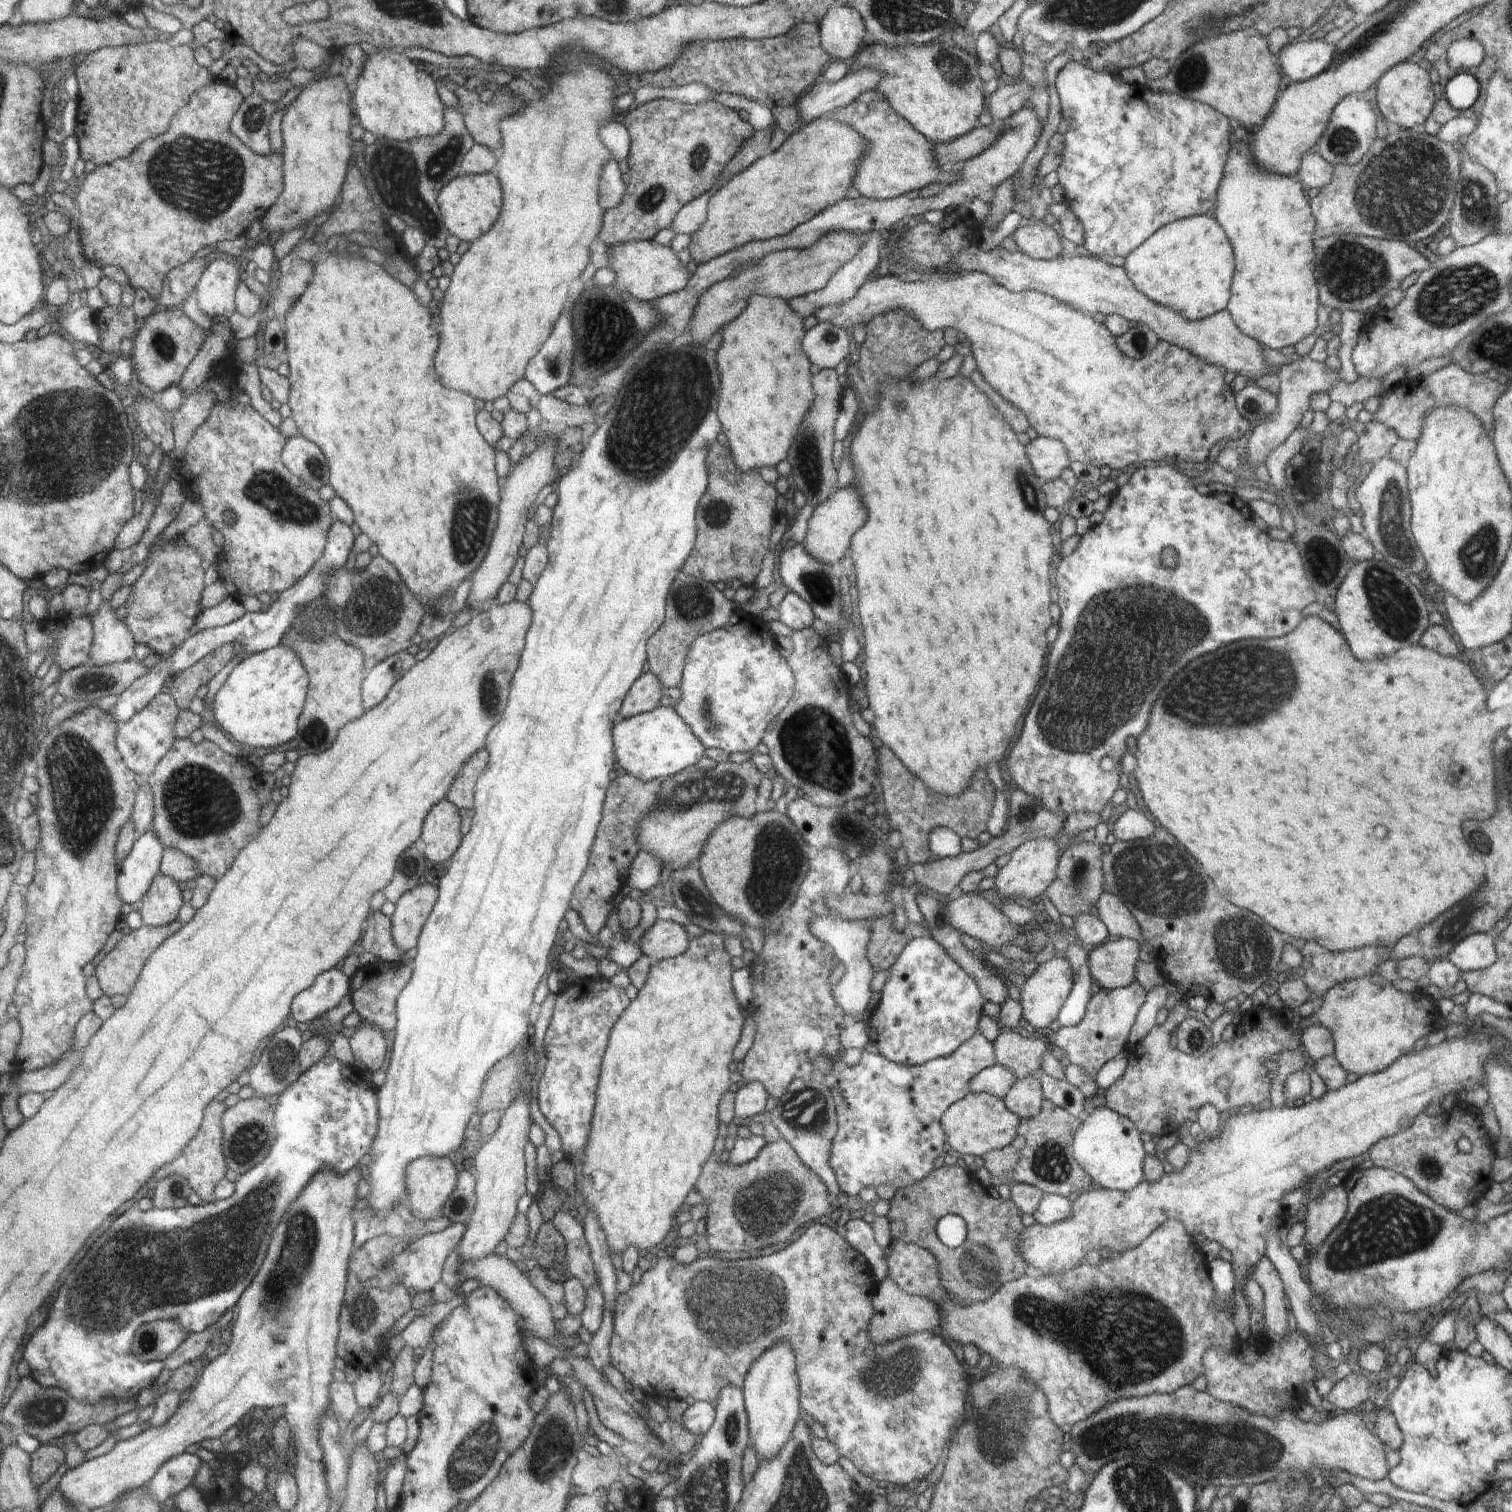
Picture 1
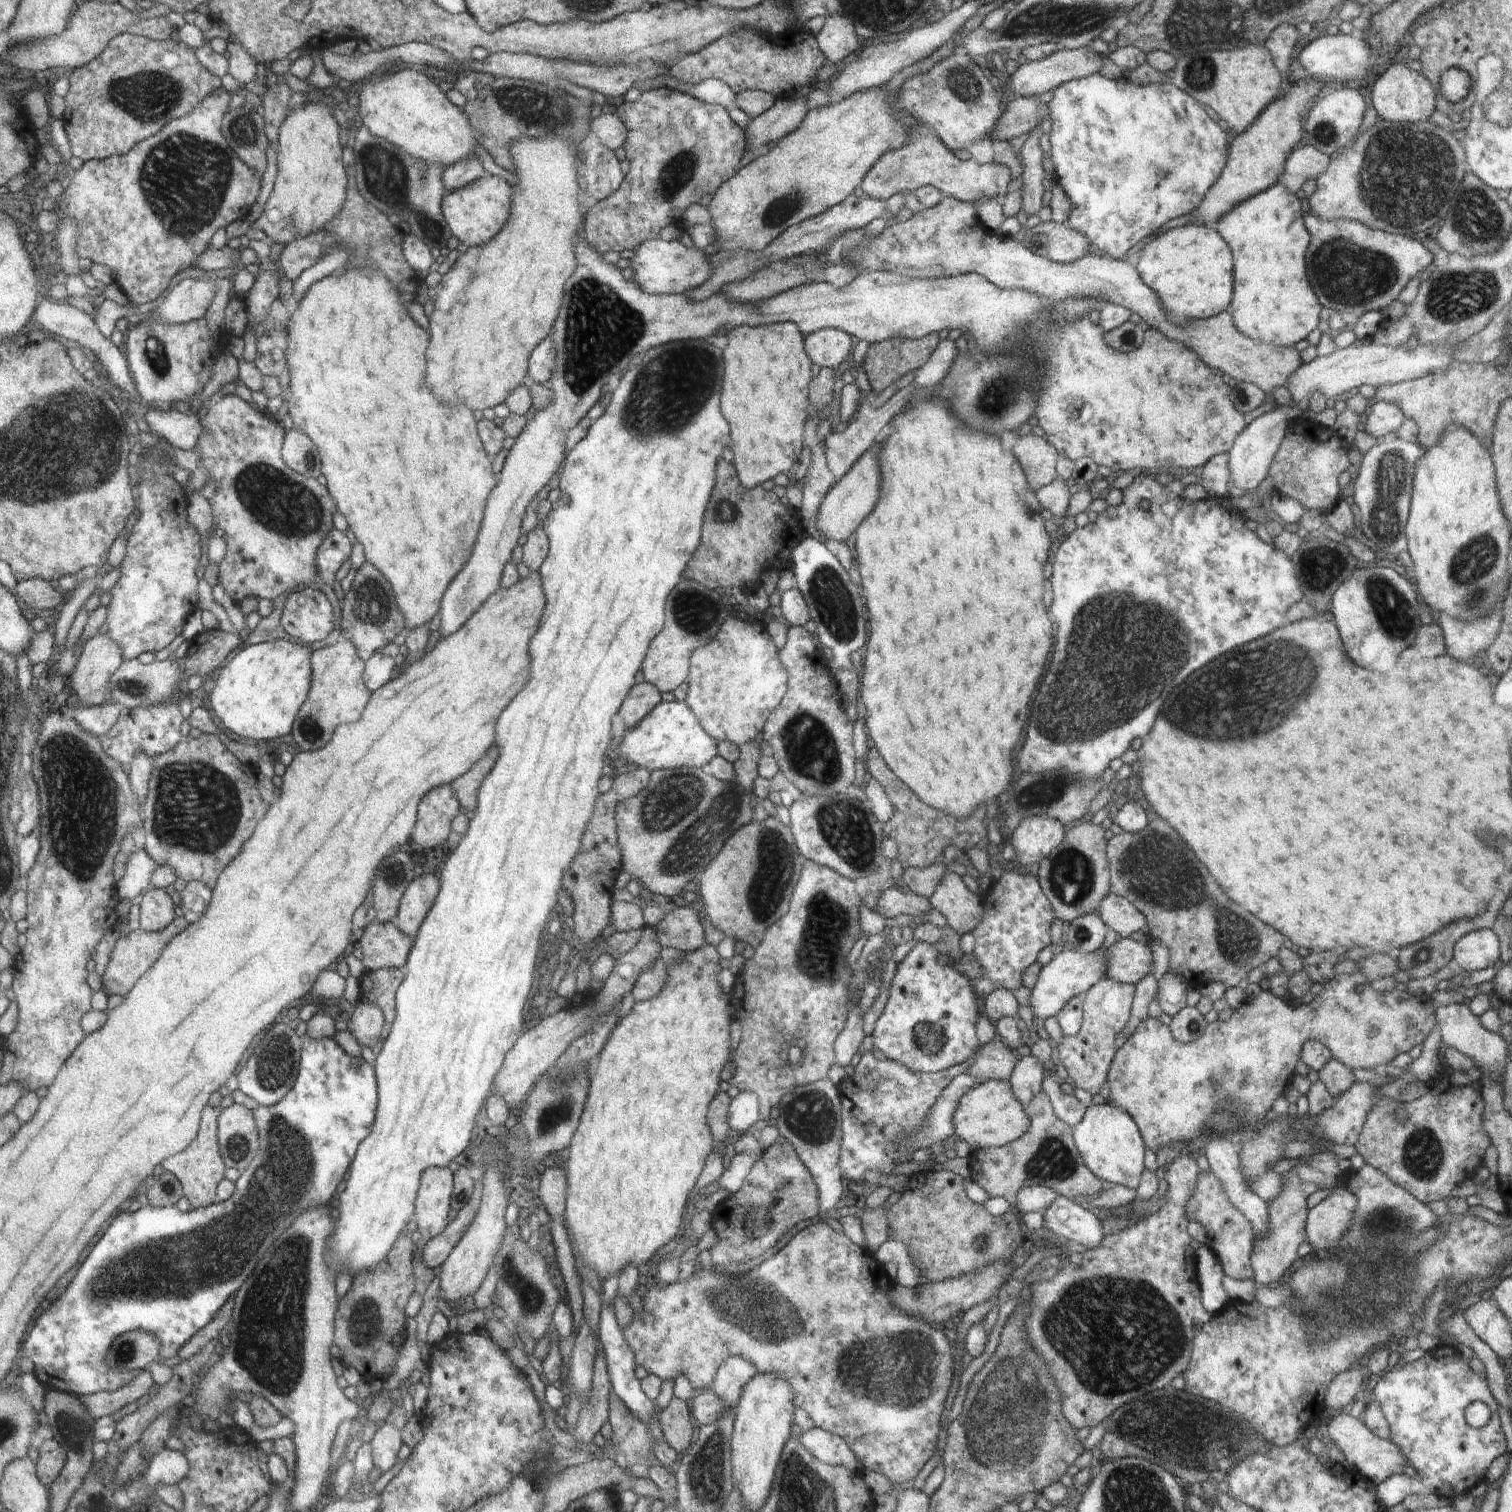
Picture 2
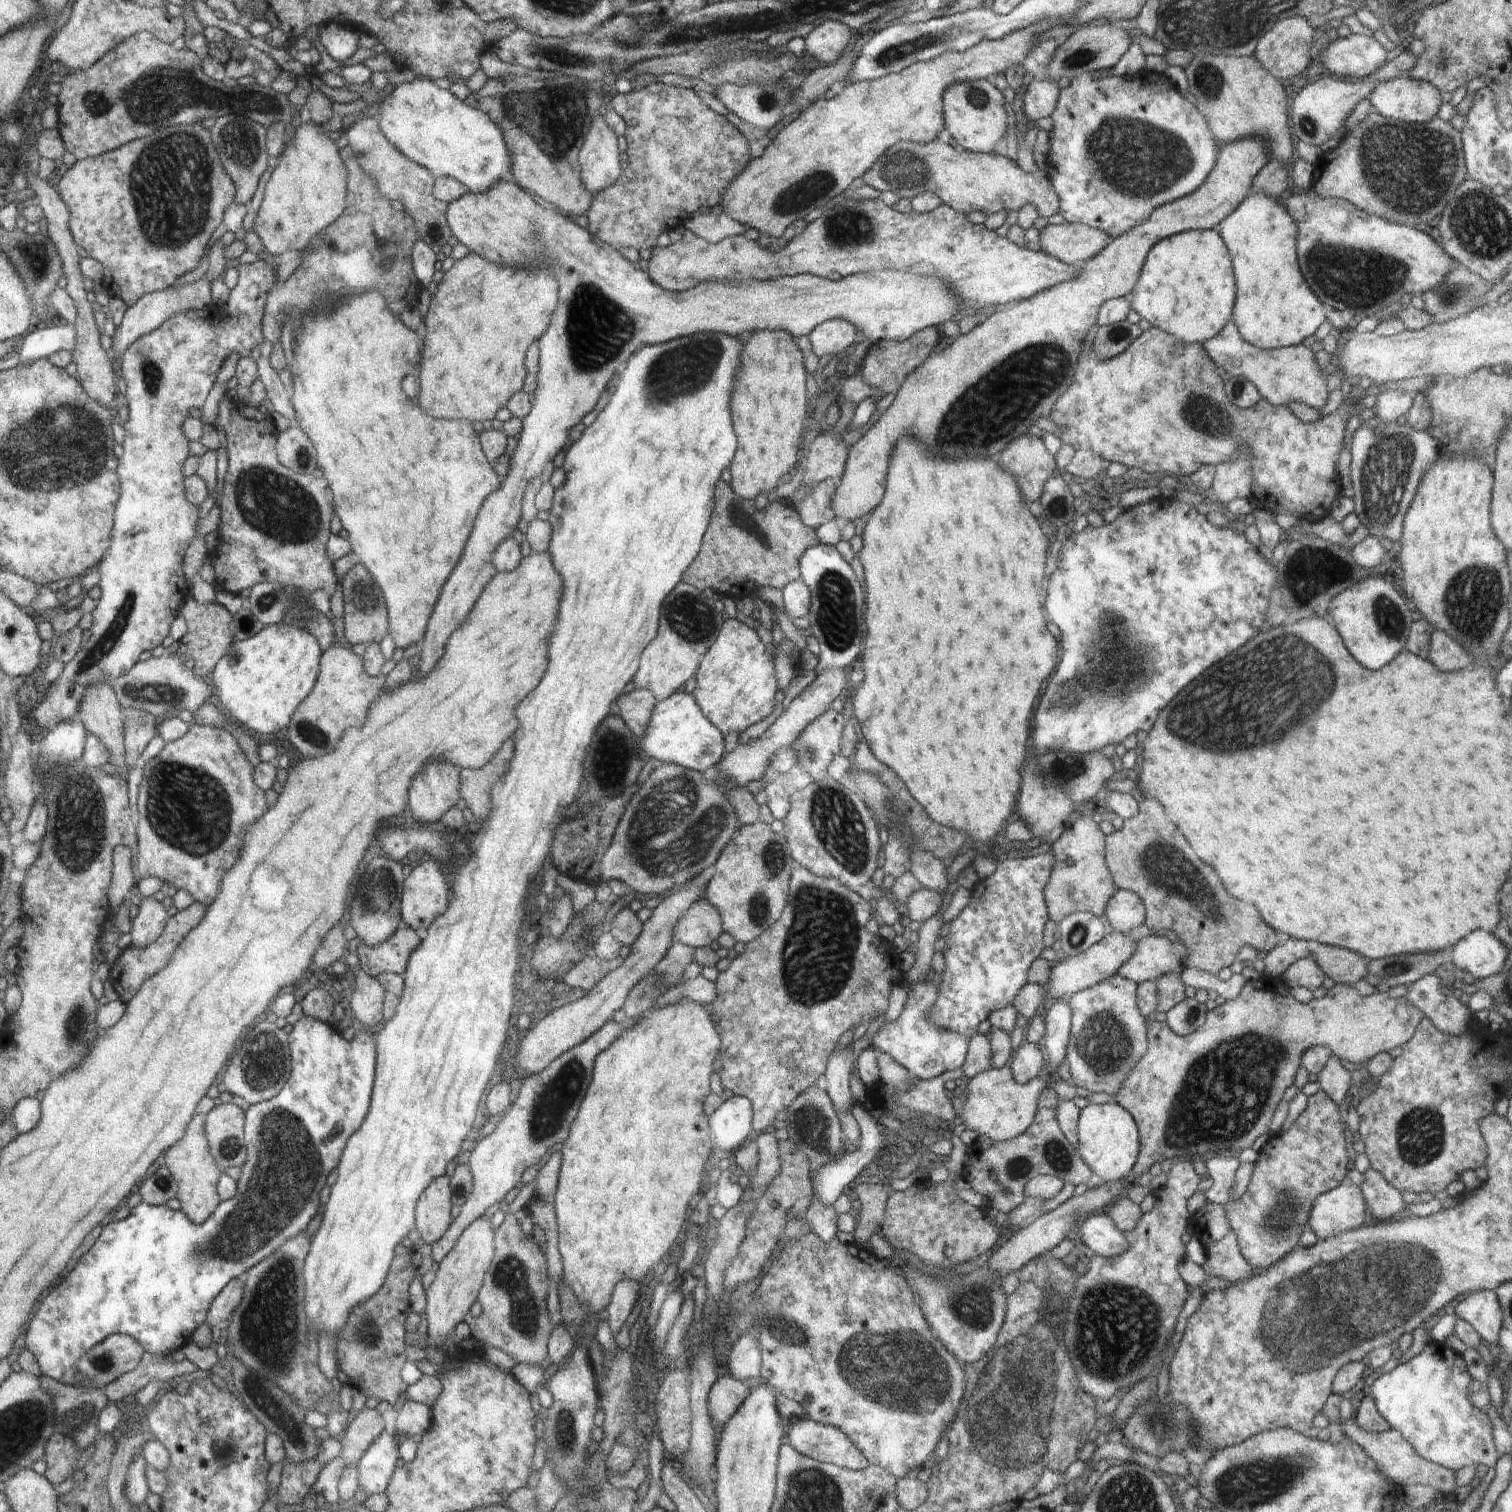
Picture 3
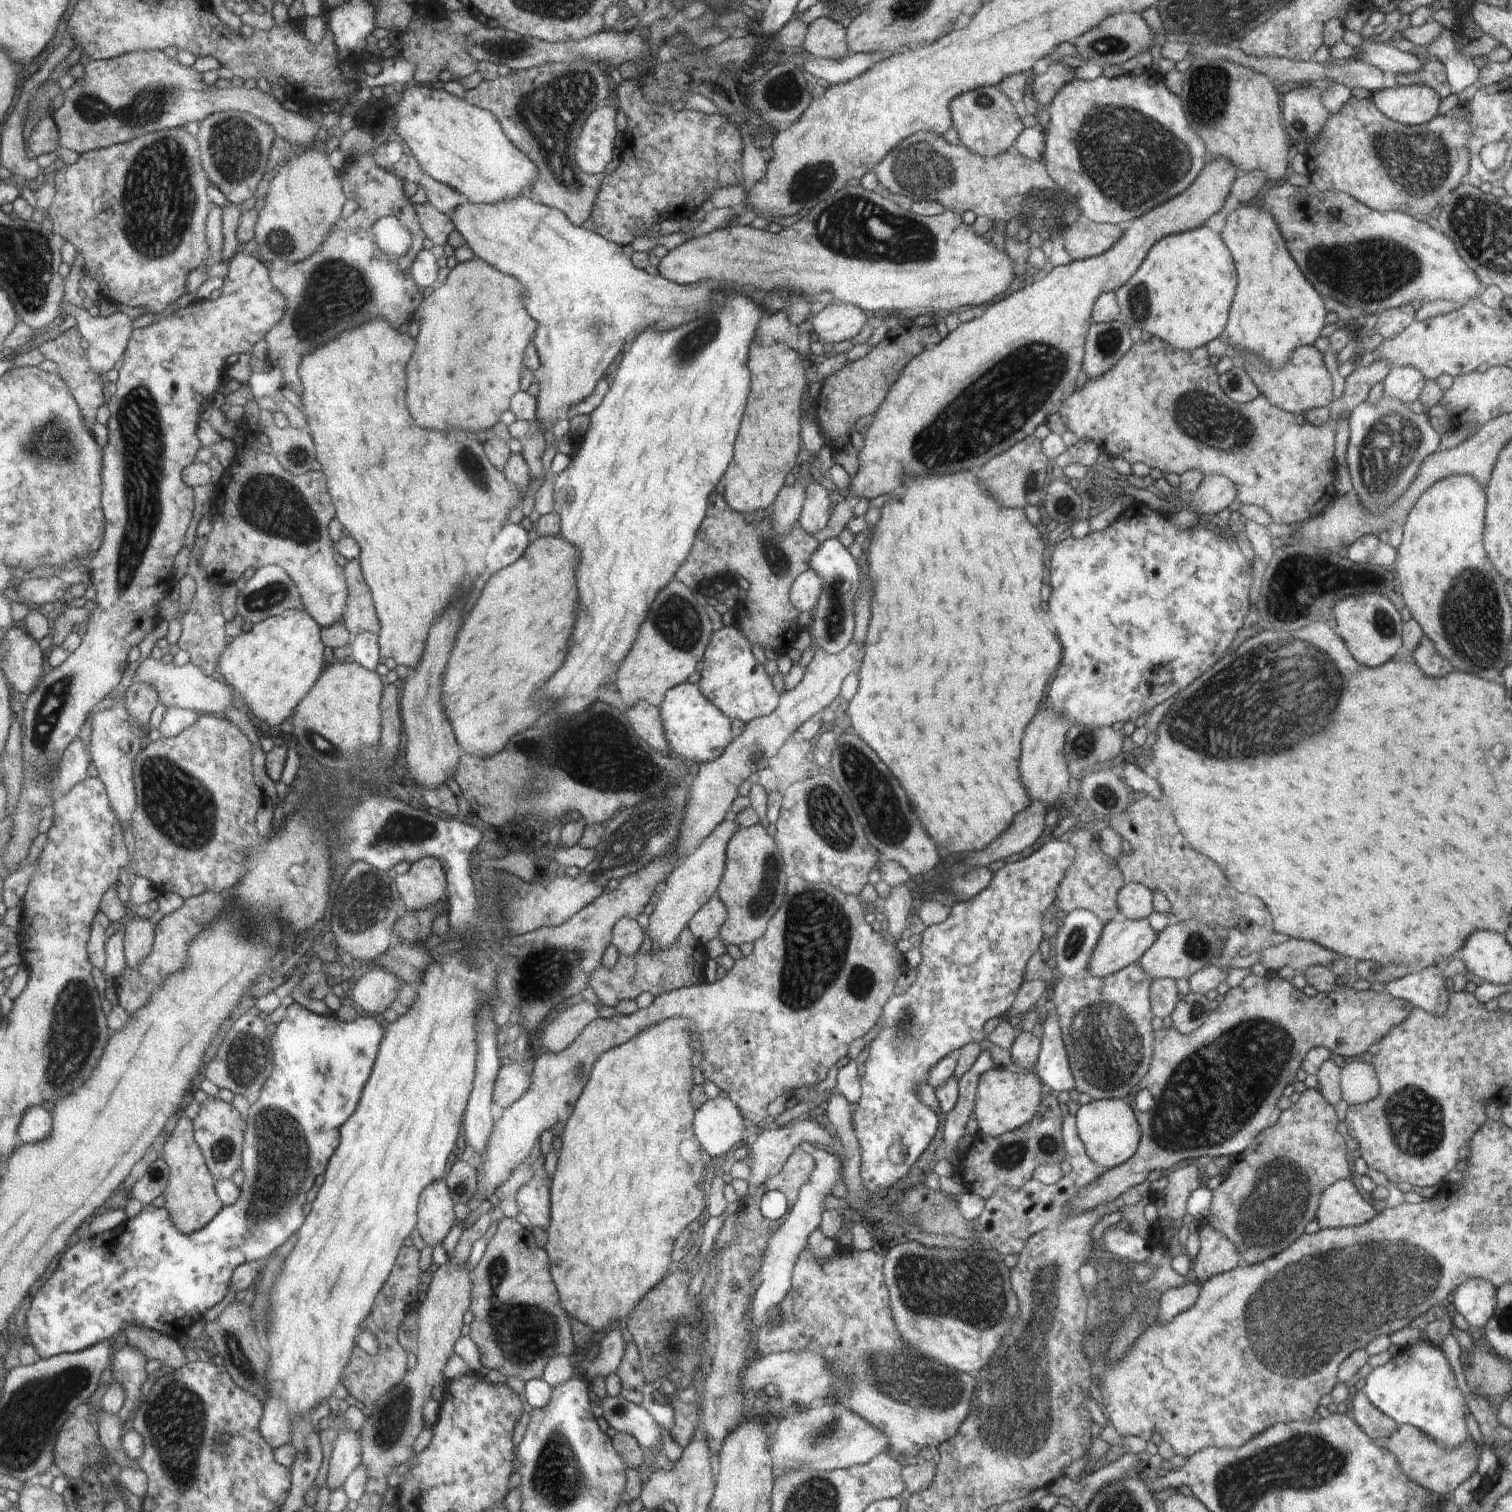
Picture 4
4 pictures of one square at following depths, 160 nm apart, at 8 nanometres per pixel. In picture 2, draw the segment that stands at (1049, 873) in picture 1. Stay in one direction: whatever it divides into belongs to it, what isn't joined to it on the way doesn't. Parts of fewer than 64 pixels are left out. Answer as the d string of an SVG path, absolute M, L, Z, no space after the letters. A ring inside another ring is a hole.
M1040 815L1023 818L1012 833L1011 843L1015 848L1015 856L1011 861L1030 872L1029 864L1039 864L1062 842L1062 825L1056 819Z

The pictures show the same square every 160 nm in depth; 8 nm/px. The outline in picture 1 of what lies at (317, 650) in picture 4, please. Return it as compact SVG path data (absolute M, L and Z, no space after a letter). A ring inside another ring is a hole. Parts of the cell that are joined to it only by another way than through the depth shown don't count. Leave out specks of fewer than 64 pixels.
M280 644L241 660L215 694L215 724L230 734L239 745L274 748L298 734L301 715L309 687L309 674L298 654Z

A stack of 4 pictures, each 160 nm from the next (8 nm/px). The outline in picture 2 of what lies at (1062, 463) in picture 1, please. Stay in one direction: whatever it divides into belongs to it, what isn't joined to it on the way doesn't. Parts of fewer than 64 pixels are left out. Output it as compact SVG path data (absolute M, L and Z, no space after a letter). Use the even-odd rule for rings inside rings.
M1032 433L1018 437L1011 450L1024 467L1026 478L1038 490L1056 478L1057 447Z

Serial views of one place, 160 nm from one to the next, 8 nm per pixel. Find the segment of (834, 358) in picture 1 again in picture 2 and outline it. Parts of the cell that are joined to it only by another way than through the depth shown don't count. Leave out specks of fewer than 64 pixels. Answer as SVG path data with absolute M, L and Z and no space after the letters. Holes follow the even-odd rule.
M828 327L806 335L804 348L815 365L837 369L852 350L852 338L846 331Z

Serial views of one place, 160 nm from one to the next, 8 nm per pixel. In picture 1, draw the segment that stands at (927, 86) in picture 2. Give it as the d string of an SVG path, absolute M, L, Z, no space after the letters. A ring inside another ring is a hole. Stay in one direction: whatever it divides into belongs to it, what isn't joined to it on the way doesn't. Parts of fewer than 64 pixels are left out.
M871 41L863 47L849 67L849 72L851 70L852 73L862 69L877 69L881 73L881 79L876 89L887 98L898 115L905 118L934 145L954 141L970 132L970 128L984 110L984 86L978 76L978 64L964 49L956 47L950 41L891 47Z

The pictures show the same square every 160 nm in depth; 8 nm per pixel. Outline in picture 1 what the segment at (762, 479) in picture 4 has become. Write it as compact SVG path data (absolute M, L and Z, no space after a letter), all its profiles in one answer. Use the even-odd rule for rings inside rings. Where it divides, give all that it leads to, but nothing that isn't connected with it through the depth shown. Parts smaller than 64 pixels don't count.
M752 295L749 298L746 308L728 324L725 324L721 330L722 342L718 348L718 366L722 366L722 406L718 406L718 418L722 418L722 426L724 434L728 438L729 447L732 450L733 458L736 460L736 465L745 473L760 470L765 466L776 466L780 460L786 460L789 456L789 446L798 432L798 426L803 416L807 413L809 406L814 400L814 391L810 384L810 358L804 354L802 350L802 338L804 338L804 326L802 326L802 316L796 314L796 311L789 305L789 302L782 297L769 297Z

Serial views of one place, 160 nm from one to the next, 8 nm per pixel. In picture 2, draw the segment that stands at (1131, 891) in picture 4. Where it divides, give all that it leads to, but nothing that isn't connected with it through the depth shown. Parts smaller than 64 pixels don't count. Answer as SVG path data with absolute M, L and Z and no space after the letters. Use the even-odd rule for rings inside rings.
M1108 893L1099 904L1101 919L1106 923L1110 929L1112 938L1129 937L1138 932L1138 930L1147 930L1147 918L1142 911L1139 911L1129 900L1123 896Z

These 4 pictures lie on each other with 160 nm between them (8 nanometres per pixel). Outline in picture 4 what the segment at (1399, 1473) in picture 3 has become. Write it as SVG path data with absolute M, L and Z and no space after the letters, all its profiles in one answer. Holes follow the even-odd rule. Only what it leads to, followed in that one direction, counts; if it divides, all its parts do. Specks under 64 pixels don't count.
M1411 1424L1399 1425L1382 1448L1388 1449L1398 1461L1402 1472L1436 1498L1448 1498L1453 1490L1466 1482L1476 1471L1479 1458L1476 1443L1468 1440L1457 1449L1445 1449L1433 1438Z

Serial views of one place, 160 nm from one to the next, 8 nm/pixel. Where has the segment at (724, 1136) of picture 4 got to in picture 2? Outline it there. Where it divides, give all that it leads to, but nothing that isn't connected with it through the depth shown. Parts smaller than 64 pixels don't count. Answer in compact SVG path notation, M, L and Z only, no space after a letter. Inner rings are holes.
M740 1091L731 1099L728 1111L730 1133L742 1135L759 1120L759 1098L757 1092Z

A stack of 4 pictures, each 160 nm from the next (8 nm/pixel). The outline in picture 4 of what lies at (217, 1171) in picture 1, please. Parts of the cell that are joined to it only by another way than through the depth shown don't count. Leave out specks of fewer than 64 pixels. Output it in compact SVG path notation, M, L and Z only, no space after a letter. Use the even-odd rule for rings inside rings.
M182 1116L176 1122L168 1142L161 1148L160 1157L169 1165L169 1184L166 1187L164 1208L174 1224L185 1233L196 1233L204 1229L224 1208L221 1197L217 1194L216 1179L205 1162L204 1152L198 1146L193 1131L193 1119Z

